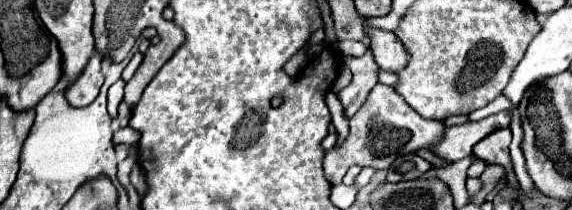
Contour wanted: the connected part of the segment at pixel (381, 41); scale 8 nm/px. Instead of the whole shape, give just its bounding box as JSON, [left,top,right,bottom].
[365,29,409,71]

